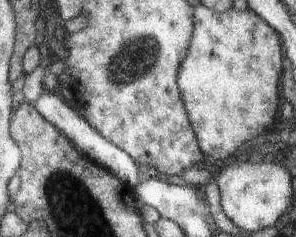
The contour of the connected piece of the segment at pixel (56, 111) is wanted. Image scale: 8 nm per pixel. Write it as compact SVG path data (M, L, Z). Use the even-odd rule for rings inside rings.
M45 92L41 98L37 100L34 107L39 111L45 120L52 124L60 133L62 133L71 143L72 148L77 152L85 154L87 158L95 160L97 164L103 164L107 170L115 172L120 178L121 182L129 184L135 188L139 183L139 169L138 165L117 146L113 146L109 140L103 140L103 136L93 130L93 127L86 121L85 117L81 117L77 111L74 111L68 104L65 98L60 98L60 95L55 92Z

